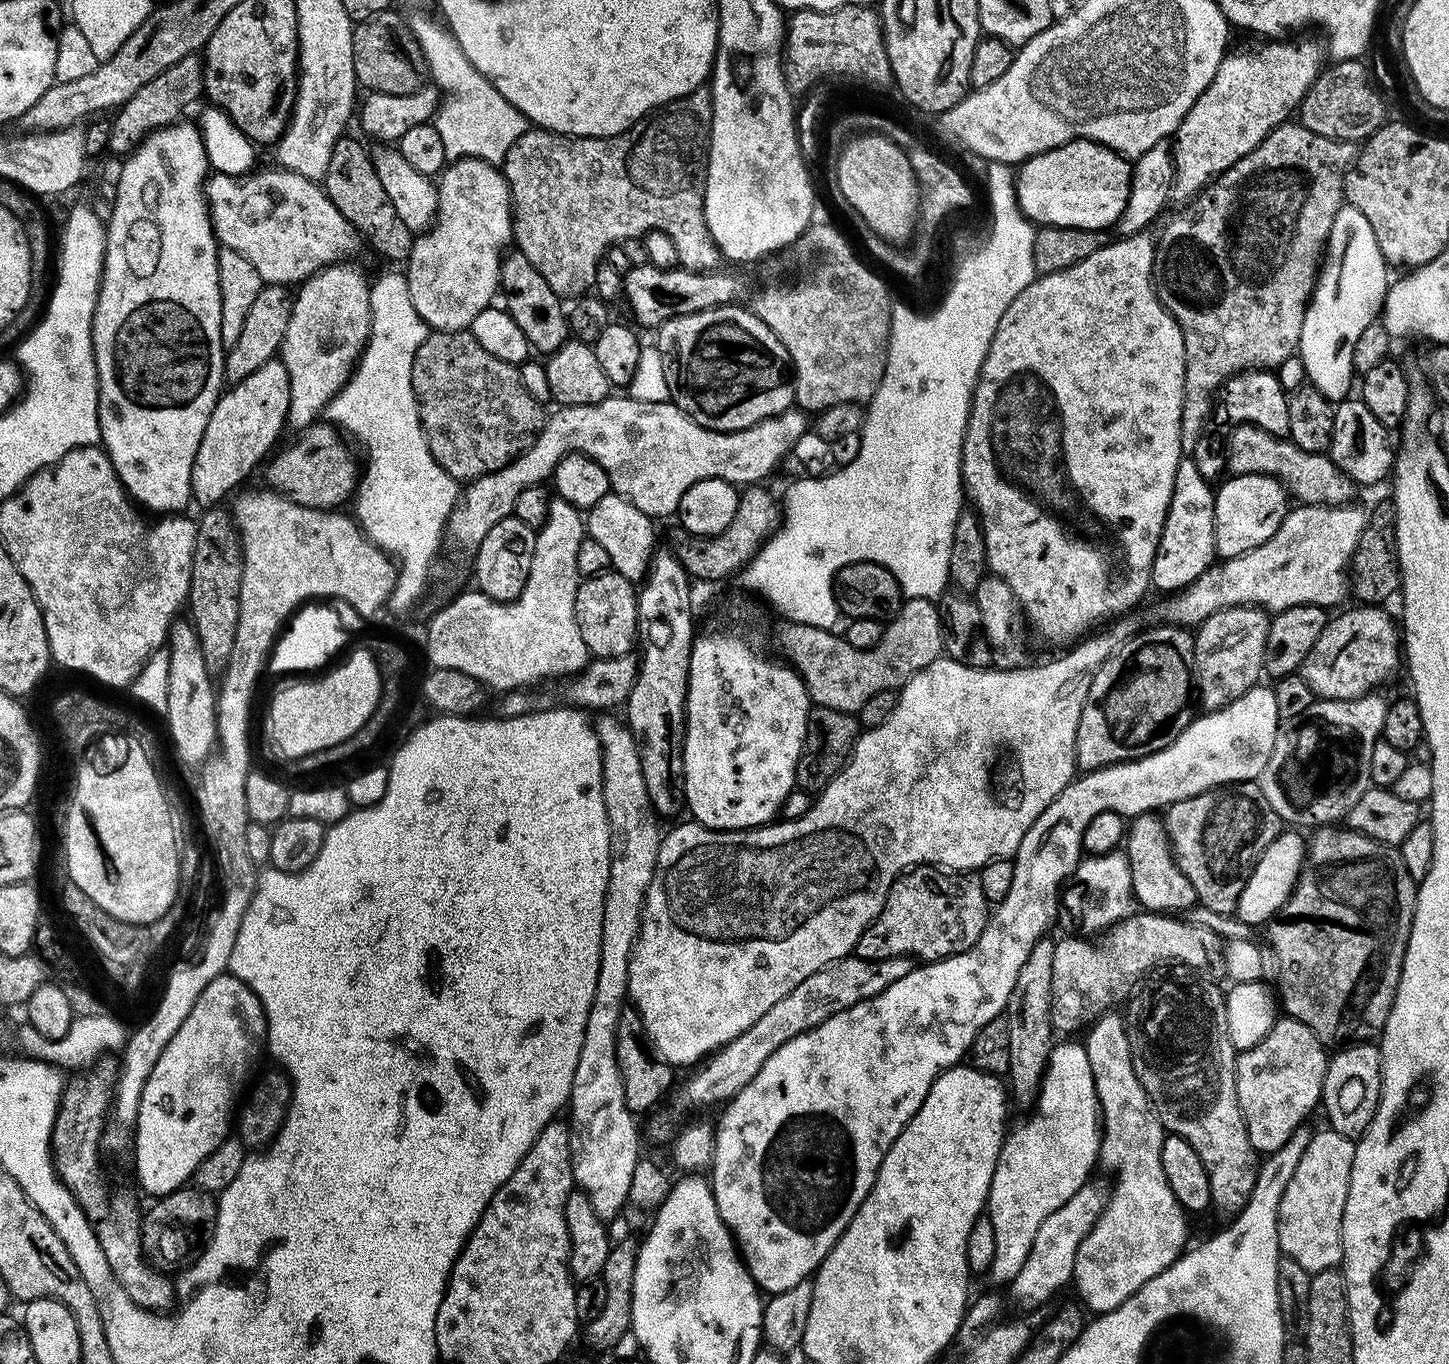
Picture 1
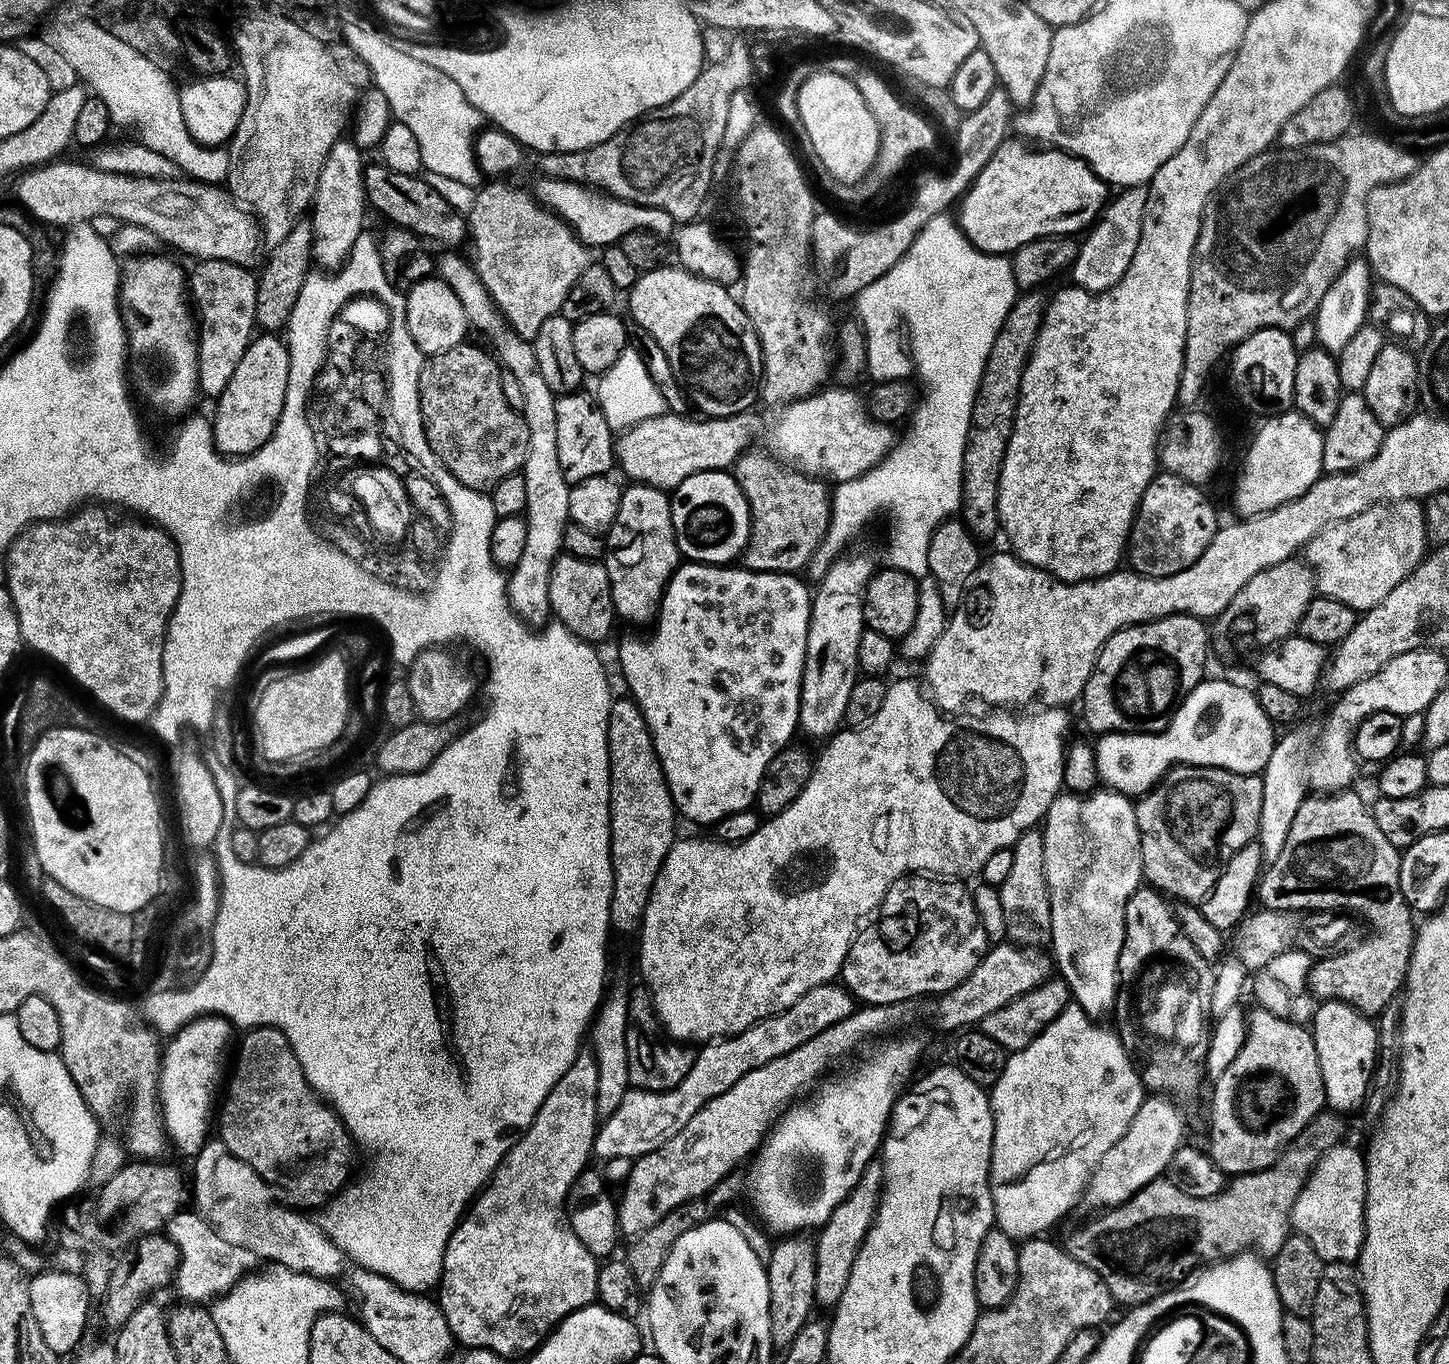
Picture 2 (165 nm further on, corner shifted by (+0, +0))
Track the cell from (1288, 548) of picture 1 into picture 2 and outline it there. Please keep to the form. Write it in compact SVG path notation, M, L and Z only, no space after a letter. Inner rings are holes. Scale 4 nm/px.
M1373 506L1349 517L1329 522L1302 548L1302 556L1315 576L1315 591L1322 596L1342 602L1363 614L1381 603L1390 590L1402 582L1426 556L1426 533L1419 519L1408 524L1408 532L1387 512L1387 507Z

